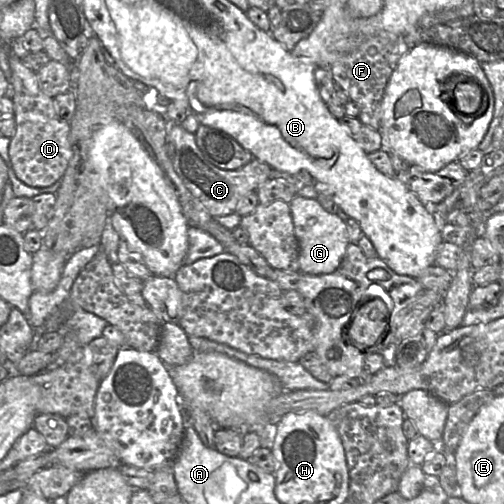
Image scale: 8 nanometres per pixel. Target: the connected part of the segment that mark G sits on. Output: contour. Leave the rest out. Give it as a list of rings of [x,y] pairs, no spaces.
[[[296,195],[289,204],[299,243],[299,272],[311,275],[333,273],[339,267],[349,244],[346,222],[325,210],[317,199]]]

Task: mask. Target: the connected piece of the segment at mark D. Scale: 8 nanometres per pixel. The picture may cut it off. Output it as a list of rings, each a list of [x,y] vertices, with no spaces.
[[[8,42],[4,44],[10,53],[10,85],[14,89],[16,121],[16,132],[8,150],[11,165],[17,178],[27,186],[48,187],[62,179],[73,154],[69,122],[57,114],[52,98],[41,90],[35,72],[11,52]]]

